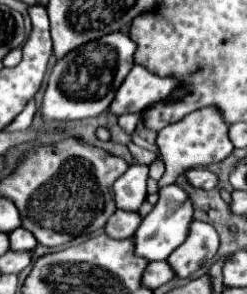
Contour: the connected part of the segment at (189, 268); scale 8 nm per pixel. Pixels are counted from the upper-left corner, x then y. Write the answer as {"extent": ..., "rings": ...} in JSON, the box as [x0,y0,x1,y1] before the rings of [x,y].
{"extent":[167,221,219,277],"rings":[[[193,221],[189,237],[169,255],[167,261],[177,271],[177,277],[189,277],[215,257],[217,247],[219,235],[215,227],[203,221]]]}

